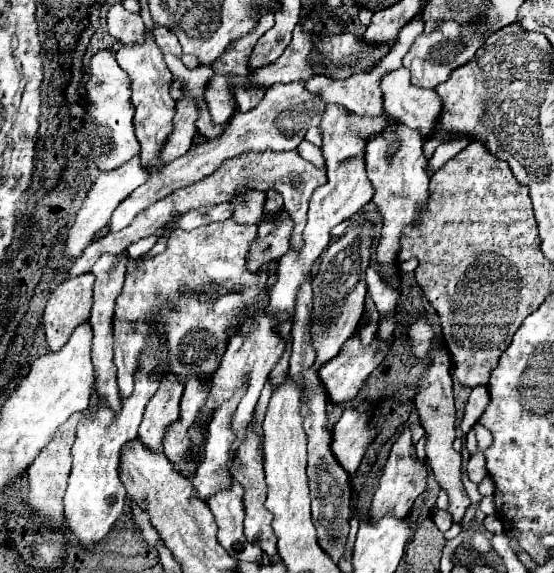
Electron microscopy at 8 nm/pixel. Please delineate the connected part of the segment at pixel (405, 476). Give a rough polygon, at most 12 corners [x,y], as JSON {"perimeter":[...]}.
{"perimeter":[[414,408],[392,445],[370,517],[388,509],[406,517],[426,489],[428,465],[420,461],[410,426]]}

